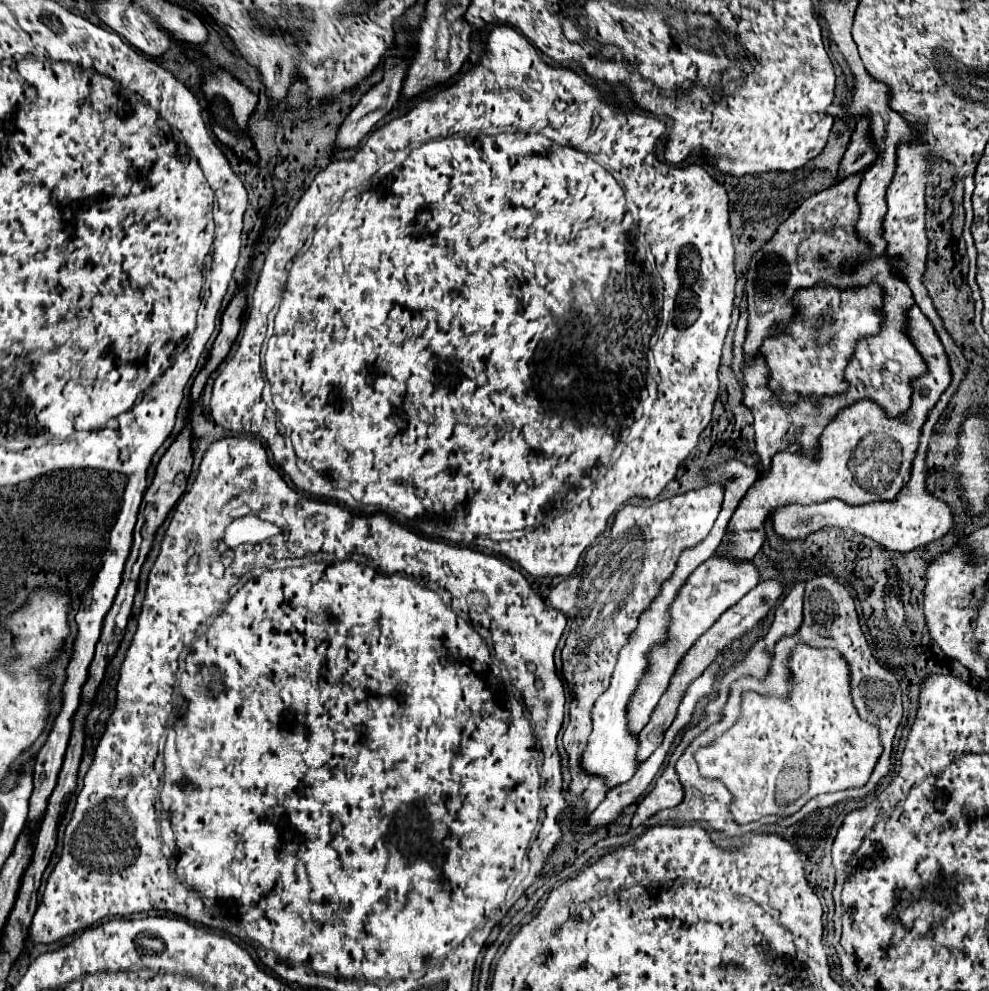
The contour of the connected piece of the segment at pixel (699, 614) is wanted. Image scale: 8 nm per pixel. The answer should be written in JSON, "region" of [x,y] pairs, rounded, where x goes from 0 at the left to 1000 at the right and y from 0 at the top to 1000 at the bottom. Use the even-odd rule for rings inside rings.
{"region":[[[723,560],[715,564],[715,568],[709,568],[697,580],[693,590],[687,594],[683,606],[676,610],[674,645],[666,651],[660,651],[660,655],[656,657],[654,661],[656,675],[634,709],[634,732],[638,740],[646,740],[654,732],[664,707],[674,695],[674,685],[678,685],[687,665],[695,659],[699,649],[703,649],[703,645],[707,645],[707,641],[715,637],[715,633],[719,633],[719,629],[723,629],[723,625],[727,625],[731,617],[743,610],[765,588],[767,588],[767,578],[761,568],[739,568],[739,564],[737,568],[731,568],[731,564],[723,564]]]}

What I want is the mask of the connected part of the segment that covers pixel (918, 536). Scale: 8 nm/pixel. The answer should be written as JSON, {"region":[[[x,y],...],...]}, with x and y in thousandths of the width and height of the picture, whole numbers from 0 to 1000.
{"region":[[[960,386],[958,395],[949,401],[947,409],[939,415],[937,425],[931,431],[931,443],[929,443],[929,453],[925,457],[925,463],[921,467],[921,481],[911,493],[911,499],[905,502],[905,506],[883,506],[875,510],[858,510],[850,504],[836,504],[832,508],[820,508],[820,510],[810,510],[810,508],[796,508],[788,510],[786,514],[780,516],[778,524],[782,528],[784,538],[788,540],[790,546],[804,546],[808,542],[818,542],[820,538],[832,534],[832,532],[850,532],[850,534],[862,534],[891,550],[895,550],[901,556],[921,556],[927,552],[933,552],[949,542],[953,542],[962,534],[962,512],[949,504],[945,504],[937,493],[935,493],[935,457],[939,449],[939,441],[943,437],[943,431],[958,411],[960,403],[968,395],[970,388]]]}

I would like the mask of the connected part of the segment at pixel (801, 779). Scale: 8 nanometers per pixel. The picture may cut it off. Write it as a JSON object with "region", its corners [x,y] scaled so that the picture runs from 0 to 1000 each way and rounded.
{"region":[[[806,649],[800,657],[800,665],[798,665],[798,677],[800,677],[800,683],[802,683],[802,695],[798,697],[796,703],[788,703],[788,701],[769,701],[769,699],[763,699],[763,697],[753,697],[751,705],[749,705],[749,724],[747,728],[735,736],[729,744],[725,744],[721,750],[709,754],[703,758],[703,768],[707,772],[707,780],[711,786],[717,786],[717,788],[729,788],[737,800],[741,802],[741,808],[739,808],[739,822],[741,822],[741,828],[751,832],[751,830],[759,830],[759,828],[765,828],[774,822],[788,822],[788,824],[798,824],[798,822],[804,822],[816,808],[820,808],[822,804],[826,802],[832,802],[832,800],[842,800],[842,798],[854,798],[854,796],[862,796],[862,794],[873,794],[883,776],[885,776],[885,770],[889,768],[891,760],[893,760],[893,752],[891,752],[891,746],[889,746],[889,736],[887,732],[881,732],[877,728],[873,728],[858,703],[860,699],[860,691],[858,691],[858,669],[852,665],[852,661],[846,657],[846,655],[828,655],[828,653],[820,653],[820,651],[814,651],[814,649]]]}

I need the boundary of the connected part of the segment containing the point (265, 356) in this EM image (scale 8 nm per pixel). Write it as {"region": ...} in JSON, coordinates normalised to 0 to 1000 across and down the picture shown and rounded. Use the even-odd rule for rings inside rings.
{"region":[[[501,27],[498,33],[494,35],[496,41],[492,45],[492,51],[486,55],[486,62],[480,70],[476,70],[474,74],[470,74],[460,86],[456,86],[454,90],[448,90],[444,92],[442,96],[434,98],[434,100],[428,100],[426,104],[422,104],[412,116],[403,118],[403,120],[397,120],[395,124],[391,124],[389,128],[381,130],[375,134],[375,138],[371,140],[371,144],[359,154],[357,160],[347,160],[347,162],[337,162],[333,164],[331,171],[323,173],[321,179],[314,183],[312,191],[308,193],[308,197],[302,201],[302,205],[298,207],[298,211],[294,213],[292,221],[288,223],[288,227],[282,231],[278,243],[274,245],[270,257],[268,257],[268,267],[264,271],[264,277],[262,277],[262,284],[258,288],[258,296],[256,296],[256,304],[252,308],[252,316],[248,320],[248,328],[246,328],[246,338],[244,338],[244,344],[242,344],[242,350],[240,354],[236,356],[236,360],[230,364],[230,370],[219,378],[217,382],[217,388],[215,388],[215,399],[213,399],[213,407],[211,407],[211,415],[213,415],[213,421],[217,423],[219,429],[223,429],[225,433],[238,437],[238,435],[254,435],[258,439],[268,439],[270,441],[270,449],[278,461],[278,467],[288,475],[288,479],[306,495],[314,497],[314,499],[329,499],[329,502],[339,502],[341,493],[349,493],[353,495],[365,510],[373,510],[373,512],[379,512],[379,516],[385,516],[389,520],[393,520],[395,524],[399,524],[401,528],[405,530],[412,530],[412,528],[436,528],[436,530],[442,530],[446,534],[452,534],[452,528],[456,528],[456,532],[460,532],[460,524],[464,524],[464,536],[472,536],[472,550],[476,548],[476,542],[480,542],[480,546],[486,544],[486,548],[490,546],[490,552],[494,556],[501,556],[501,558],[507,558],[511,560],[513,564],[525,568],[535,580],[539,582],[561,582],[561,580],[567,580],[567,582],[575,582],[581,574],[583,574],[583,568],[585,568],[585,562],[587,558],[614,534],[614,526],[622,520],[622,516],[626,512],[630,512],[636,504],[640,502],[646,502],[646,504],[656,504],[660,506],[668,495],[670,491],[683,481],[685,473],[687,473],[687,467],[703,453],[705,449],[705,443],[709,439],[709,435],[715,431],[715,427],[720,423],[720,415],[722,407],[725,404],[727,398],[727,366],[729,366],[729,350],[731,350],[731,342],[733,342],[733,336],[735,336],[735,330],[739,326],[739,308],[741,308],[741,302],[743,302],[743,273],[741,273],[741,243],[739,243],[739,231],[737,231],[737,205],[735,205],[735,193],[731,187],[727,187],[713,171],[711,166],[695,166],[695,169],[689,169],[689,166],[678,166],[678,164],[668,164],[664,158],[662,158],[662,146],[664,146],[664,140],[670,136],[672,132],[672,126],[658,118],[658,116],[648,116],[648,114],[640,114],[640,112],[630,112],[630,110],[624,110],[622,106],[618,106],[616,102],[612,102],[606,92],[589,82],[583,74],[579,74],[577,70],[565,70],[565,68],[557,68],[553,64],[547,62],[547,55],[545,51],[521,29],[517,27]],[[488,128],[521,128],[525,130],[523,134],[505,134],[505,136],[482,136],[482,138],[476,138],[476,136],[462,136],[462,134],[474,134],[478,130],[488,130]],[[646,222],[646,231],[650,233],[650,237],[654,239],[654,247],[656,247],[657,258],[654,259],[653,271],[646,269],[646,267],[641,262],[642,249],[639,247],[639,242],[641,239],[639,237],[639,223]],[[312,239],[315,239],[314,249],[310,253],[306,254],[306,245],[308,245]],[[295,264],[294,270],[291,272],[290,267]],[[271,385],[274,388],[275,405],[278,407],[277,413],[273,414],[272,410],[266,403],[264,403],[264,393],[266,388]],[[271,415],[279,415],[282,422],[280,423],[281,434],[276,441],[270,439],[270,423],[273,421],[279,421],[278,416],[270,417]]]}

